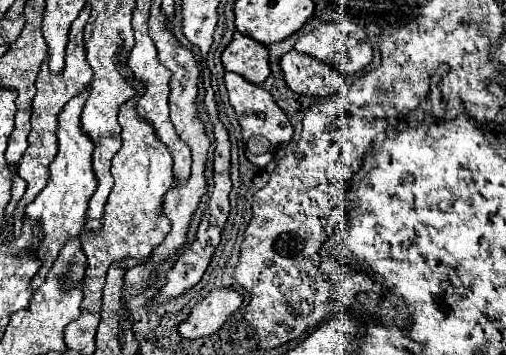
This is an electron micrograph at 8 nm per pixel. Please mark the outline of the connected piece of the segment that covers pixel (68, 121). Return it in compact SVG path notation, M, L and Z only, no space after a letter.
M90 86L82 94L74 96L60 112L58 128L56 128L58 154L50 164L50 182L36 196L36 200L32 204L28 204L24 210L28 218L40 220L42 228L44 228L44 240L40 242L40 248L36 250L36 258L42 262L42 266L32 280L32 286L30 286L32 290L36 290L46 280L46 274L50 272L50 268L52 268L60 248L66 244L66 240L80 234L80 228L82 228L84 216L86 216L86 204L90 202L90 194L94 194L94 188L98 186L98 180L92 170L94 142L90 140L90 136L86 132L80 130L80 114L88 100L88 94L90 94Z

